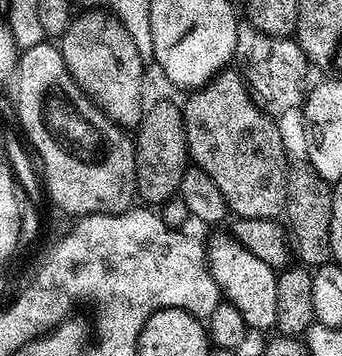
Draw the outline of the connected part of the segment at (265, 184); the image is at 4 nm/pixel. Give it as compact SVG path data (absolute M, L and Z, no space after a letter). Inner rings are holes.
M235 70L220 72L188 96L182 110L187 124L187 150L194 167L205 170L217 182L228 209L236 217L282 217L287 210L289 163L276 117L256 106L243 77Z

